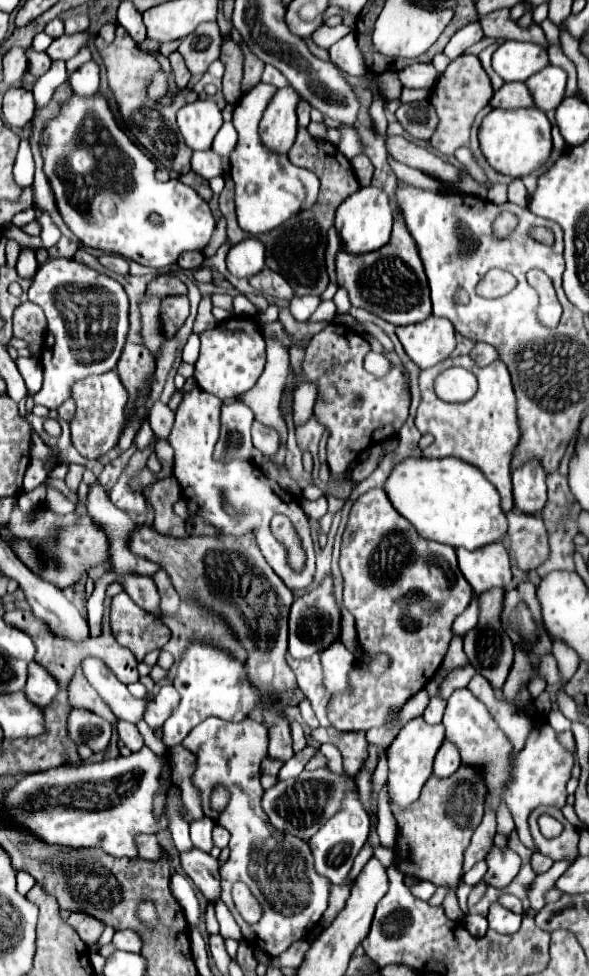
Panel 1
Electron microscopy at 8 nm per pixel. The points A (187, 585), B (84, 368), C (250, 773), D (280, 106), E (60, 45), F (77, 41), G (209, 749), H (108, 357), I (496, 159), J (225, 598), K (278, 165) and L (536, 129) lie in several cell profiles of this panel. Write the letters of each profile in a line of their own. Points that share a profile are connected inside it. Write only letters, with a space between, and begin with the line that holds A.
A J
B H
C G
D
E F
I L
K

